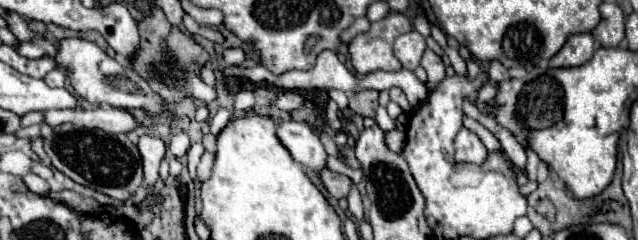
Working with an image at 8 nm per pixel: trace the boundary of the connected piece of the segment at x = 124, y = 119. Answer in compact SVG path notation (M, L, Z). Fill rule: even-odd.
M104 106L104 108L96 108L96 110L46 110L44 112L44 122L50 124L50 126L58 126L62 122L72 122L80 128L100 128L104 132L112 132L112 134L118 134L118 132L130 132L136 122L134 118L120 110L120 108L110 108L110 106Z

